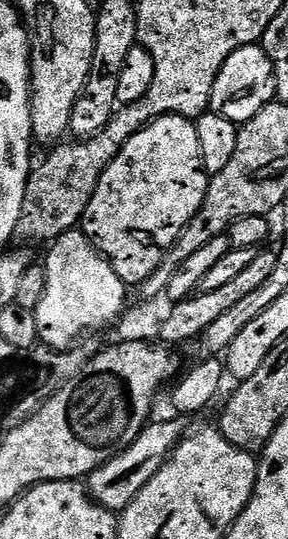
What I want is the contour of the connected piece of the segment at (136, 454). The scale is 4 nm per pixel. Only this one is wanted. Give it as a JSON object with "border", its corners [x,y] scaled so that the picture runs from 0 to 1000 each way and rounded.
{"border":[[[528,781],[490,801],[490,809],[476,809],[476,816],[448,824],[448,831],[396,842],[299,889],[295,900],[316,911],[319,924],[351,933],[368,946],[403,950],[438,946],[441,937],[490,913],[490,905],[503,905],[503,898],[517,898],[531,883],[545,883],[552,870],[594,848],[594,840],[639,811],[642,796],[635,798],[628,785]]]}

